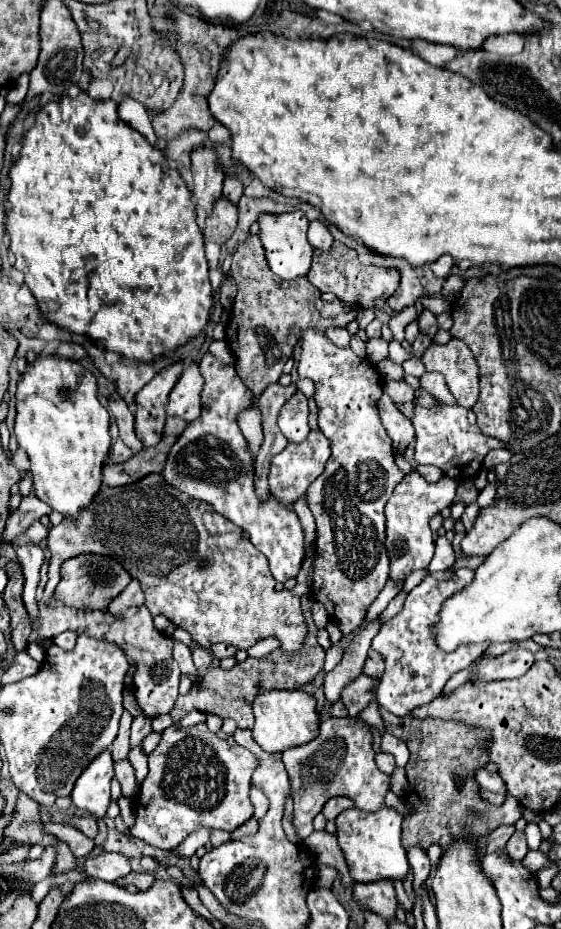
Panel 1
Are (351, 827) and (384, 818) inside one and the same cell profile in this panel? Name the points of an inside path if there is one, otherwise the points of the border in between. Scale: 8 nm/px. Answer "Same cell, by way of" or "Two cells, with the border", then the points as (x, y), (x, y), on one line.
Same cell, by way of (373, 830)

